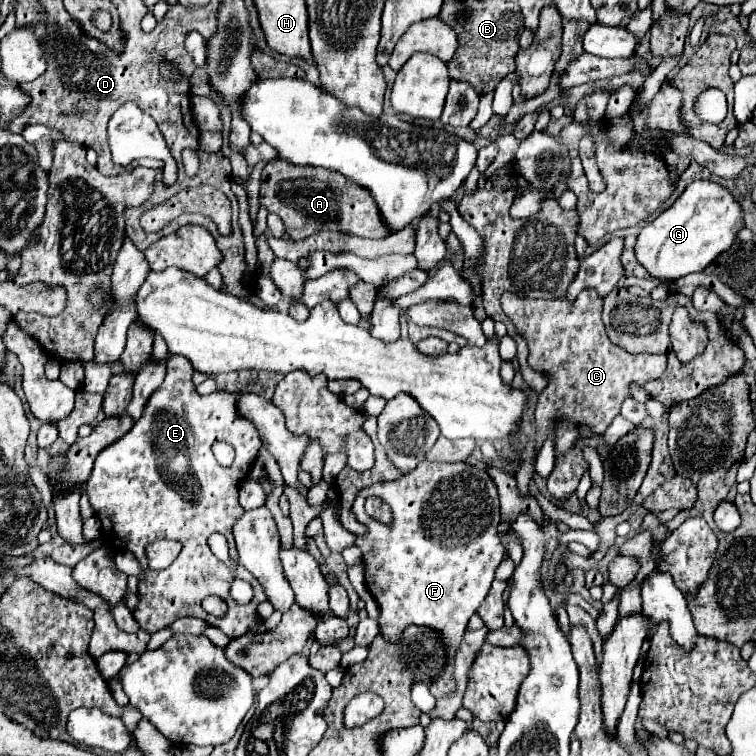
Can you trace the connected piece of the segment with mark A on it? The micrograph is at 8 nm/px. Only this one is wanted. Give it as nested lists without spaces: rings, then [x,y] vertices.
[[[272,160],[262,172],[260,202],[268,212],[280,216],[286,234],[290,234],[292,240],[304,240],[322,230],[338,230],[362,238],[388,236],[388,230],[382,226],[382,218],[378,218],[378,210],[370,194],[366,194],[366,190],[358,190],[358,186],[346,186],[342,176],[330,174],[330,170],[286,166],[282,160]]]

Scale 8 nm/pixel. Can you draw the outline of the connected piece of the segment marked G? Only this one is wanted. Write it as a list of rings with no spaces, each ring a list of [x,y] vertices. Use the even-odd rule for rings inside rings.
[[[694,180],[668,210],[642,226],[634,246],[636,260],[652,278],[672,282],[692,272],[702,272],[718,254],[736,242],[742,226],[740,204],[726,188],[708,180]]]

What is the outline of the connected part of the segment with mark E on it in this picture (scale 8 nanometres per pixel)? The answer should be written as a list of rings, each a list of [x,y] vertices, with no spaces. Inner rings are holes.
[[[168,356],[164,384],[154,392],[154,398],[150,398],[150,402],[146,404],[146,410],[144,410],[142,418],[134,424],[132,432],[126,434],[126,438],[120,438],[118,442],[114,442],[114,446],[108,446],[106,450],[102,450],[102,454],[98,454],[90,482],[86,484],[86,494],[90,498],[90,504],[92,504],[98,520],[102,522],[102,540],[108,546],[114,546],[114,548],[120,546],[120,548],[132,552],[144,570],[144,578],[140,578],[140,582],[138,582],[140,600],[132,612],[132,616],[136,618],[136,622],[140,624],[142,630],[146,630],[148,634],[154,634],[162,628],[168,628],[176,618],[196,616],[196,618],[204,620],[206,624],[222,630],[228,638],[236,638],[246,632],[268,632],[264,620],[258,616],[258,604],[268,600],[262,586],[258,586],[258,580],[244,566],[236,566],[236,570],[230,570],[224,562],[220,562],[210,552],[210,546],[206,542],[208,536],[214,532],[224,534],[228,540],[228,546],[230,546],[232,562],[238,560],[238,552],[236,552],[234,536],[232,536],[234,522],[244,514],[244,510],[238,502],[238,484],[242,478],[246,478],[250,464],[254,462],[254,458],[262,446],[262,440],[258,438],[256,428],[250,426],[250,422],[242,420],[242,416],[238,414],[238,410],[236,410],[238,394],[215,391],[208,396],[198,396],[194,392],[194,384],[192,384],[192,372],[194,370],[192,370],[190,362],[186,362],[186,358]],[[218,440],[228,442],[230,446],[236,448],[236,460],[228,468],[220,466],[212,454],[212,444]],[[152,540],[178,540],[182,544],[178,558],[166,570],[148,568],[144,546]],[[236,578],[250,582],[254,588],[254,596],[248,604],[238,604],[230,596],[230,584]],[[206,596],[222,598],[228,604],[228,614],[224,618],[208,616],[200,606],[202,598],[206,598]]]

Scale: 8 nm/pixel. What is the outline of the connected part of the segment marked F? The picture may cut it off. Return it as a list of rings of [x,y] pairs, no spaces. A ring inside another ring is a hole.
[[[422,460],[410,474],[404,474],[398,482],[378,482],[378,486],[370,486],[370,488],[366,488],[366,490],[360,490],[358,496],[356,496],[356,502],[354,502],[354,508],[352,508],[352,510],[354,510],[356,518],[358,518],[358,522],[362,522],[362,524],[368,528],[368,532],[366,532],[364,536],[356,536],[356,546],[358,546],[360,552],[362,552],[362,566],[364,566],[364,578],[366,578],[368,592],[376,598],[376,602],[378,602],[378,606],[380,606],[380,618],[378,618],[378,622],[380,622],[380,634],[382,634],[382,638],[388,640],[388,642],[398,642],[398,640],[402,640],[402,630],[404,630],[408,624],[426,626],[426,628],[438,632],[438,636],[440,636],[442,642],[444,642],[444,652],[446,652],[448,662],[446,662],[446,666],[442,668],[442,672],[436,674],[436,678],[432,680],[432,684],[430,684],[430,694],[432,694],[434,698],[442,698],[442,696],[452,694],[452,692],[456,690],[456,682],[454,682],[454,654],[456,654],[458,644],[460,644],[460,640],[462,640],[462,636],[464,636],[464,632],[466,632],[466,624],[468,624],[470,616],[478,610],[478,606],[480,606],[482,600],[486,598],[486,594],[488,594],[488,590],[490,590],[490,584],[492,584],[492,580],[494,580],[494,572],[496,572],[500,560],[504,558],[504,548],[502,548],[502,544],[500,544],[500,540],[498,540],[498,534],[496,534],[496,526],[498,526],[498,522],[500,522],[500,502],[498,502],[498,492],[496,492],[496,486],[494,486],[492,478],[486,474],[486,470],[480,470],[480,468],[470,466],[470,464],[462,464],[462,462],[458,462],[458,464],[438,464],[438,462],[426,462],[426,460]],[[368,496],[382,498],[382,500],[392,508],[392,514],[394,514],[394,526],[392,526],[392,528],[382,526],[380,522],[368,518],[368,514],[366,514],[366,510],[364,510],[364,502],[366,502]]]

